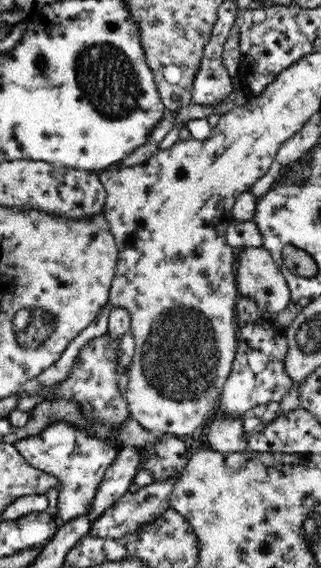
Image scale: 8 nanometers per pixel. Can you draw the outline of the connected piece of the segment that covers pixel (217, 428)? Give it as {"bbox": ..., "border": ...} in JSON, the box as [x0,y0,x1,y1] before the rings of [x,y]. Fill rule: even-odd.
{"bbox":[205,413,248,454],"border":[[[217,413],[205,428],[210,449],[220,454],[246,452],[248,441],[244,439],[244,418],[228,419]]]}

